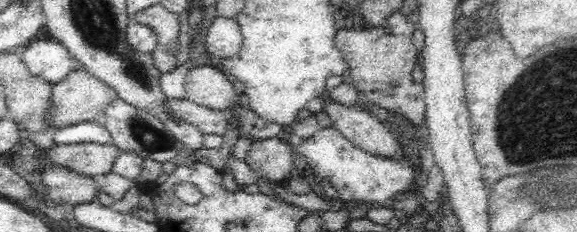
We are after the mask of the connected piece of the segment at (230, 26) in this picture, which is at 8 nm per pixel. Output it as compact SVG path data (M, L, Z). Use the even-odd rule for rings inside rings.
M216 17L209 27L204 49L220 59L226 59L236 55L242 44L242 32L236 18Z

